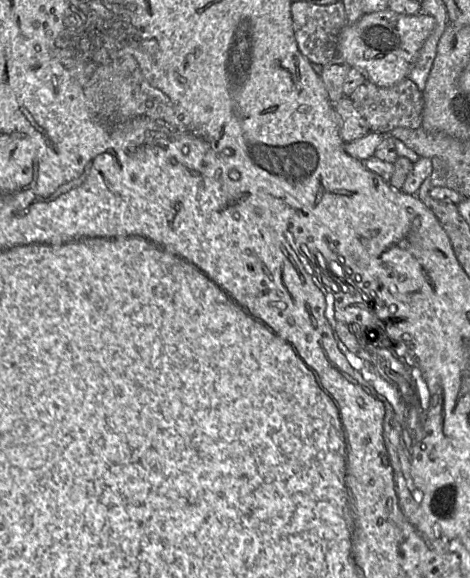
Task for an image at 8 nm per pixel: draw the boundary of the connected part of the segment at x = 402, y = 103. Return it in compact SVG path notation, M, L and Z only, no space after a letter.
M404 78L390 87L378 87L365 79L349 97L365 119L371 132L377 132L385 136L397 127L410 129L421 127L422 92L408 78Z

